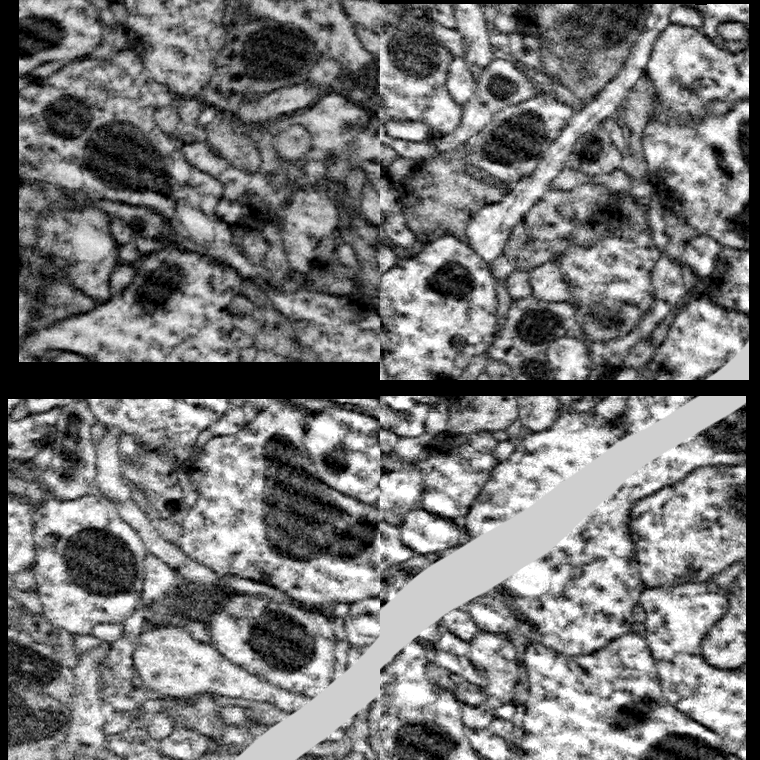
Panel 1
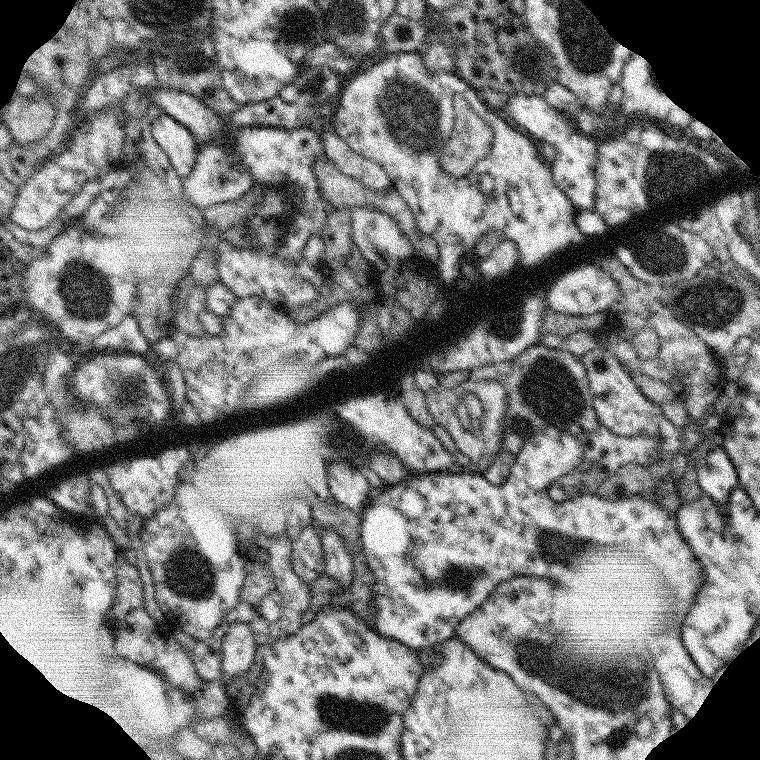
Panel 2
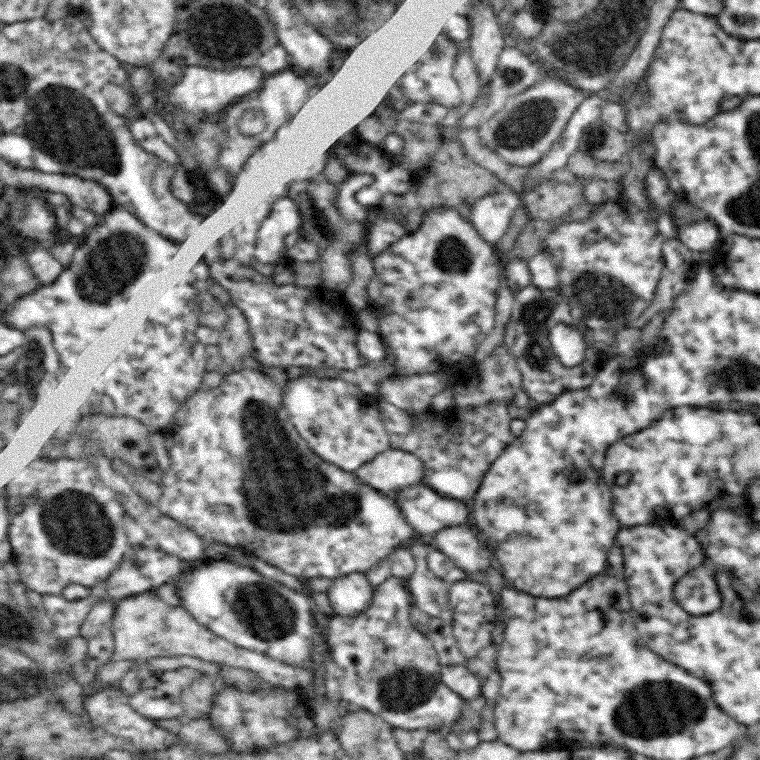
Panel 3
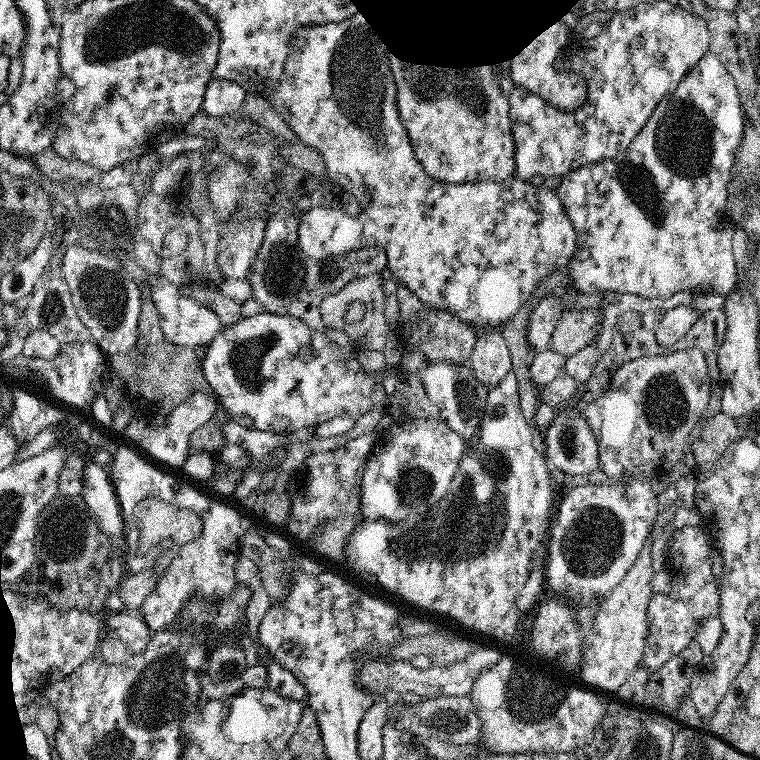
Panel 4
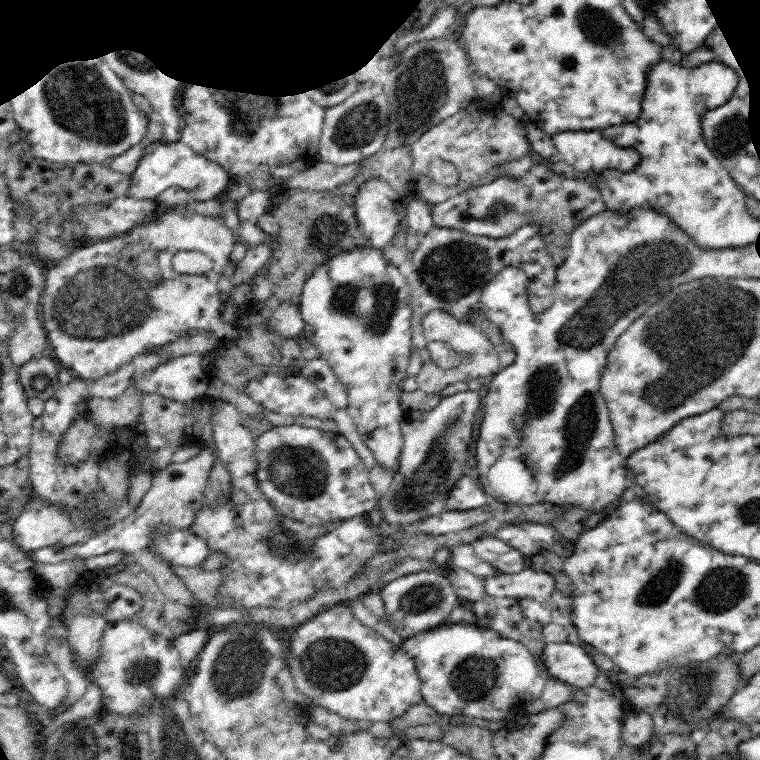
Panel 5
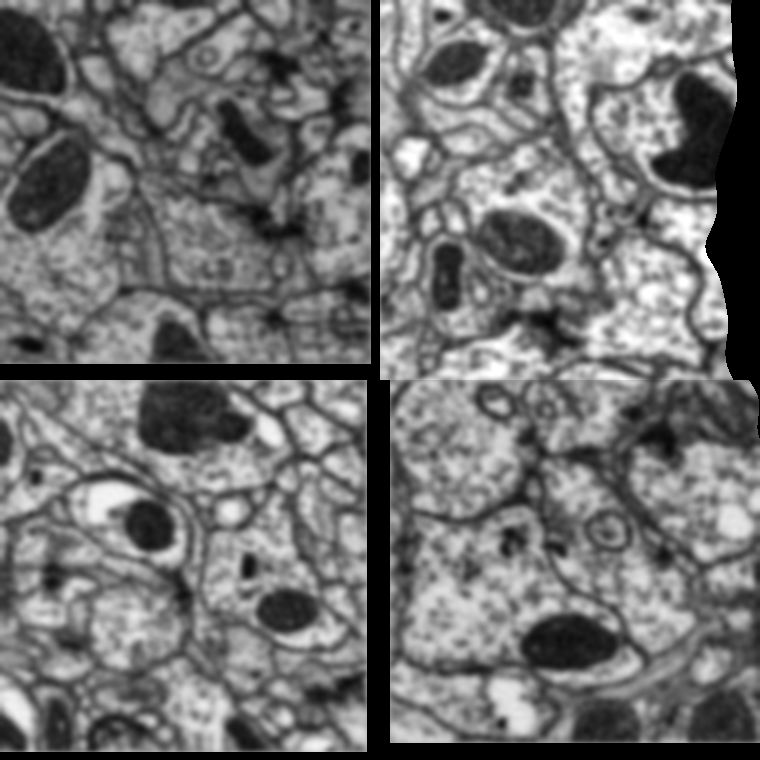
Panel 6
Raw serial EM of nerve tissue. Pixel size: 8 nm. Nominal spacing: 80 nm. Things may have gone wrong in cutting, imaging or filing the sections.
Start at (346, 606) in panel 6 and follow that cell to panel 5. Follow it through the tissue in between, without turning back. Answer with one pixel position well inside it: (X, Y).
(571, 663)

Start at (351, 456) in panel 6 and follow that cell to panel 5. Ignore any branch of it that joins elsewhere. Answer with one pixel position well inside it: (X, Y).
(529, 538)

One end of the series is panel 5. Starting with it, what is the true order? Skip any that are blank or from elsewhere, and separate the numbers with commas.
5, 2, 4, 1, 3, 6

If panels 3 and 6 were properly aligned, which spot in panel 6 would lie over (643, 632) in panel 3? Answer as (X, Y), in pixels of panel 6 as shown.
(554, 564)

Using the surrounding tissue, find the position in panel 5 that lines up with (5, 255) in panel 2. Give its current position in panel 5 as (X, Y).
(79, 732)

